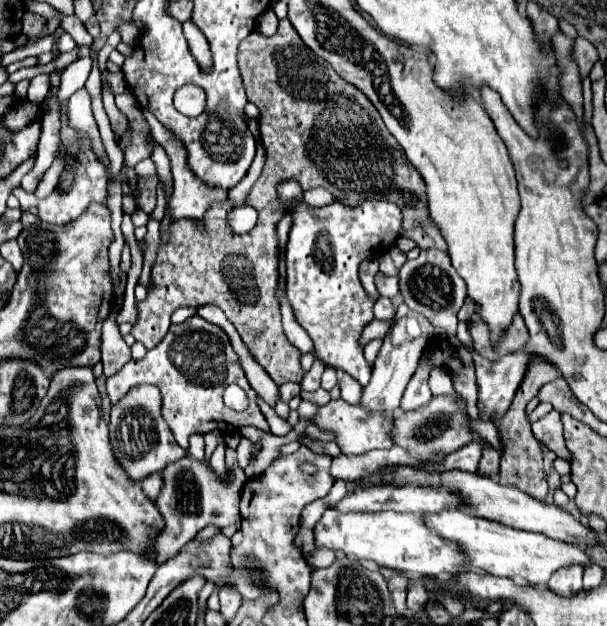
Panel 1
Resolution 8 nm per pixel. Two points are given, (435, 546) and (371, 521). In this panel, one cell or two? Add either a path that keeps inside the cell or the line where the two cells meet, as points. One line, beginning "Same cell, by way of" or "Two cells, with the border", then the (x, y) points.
Same cell, by way of (399, 542)

